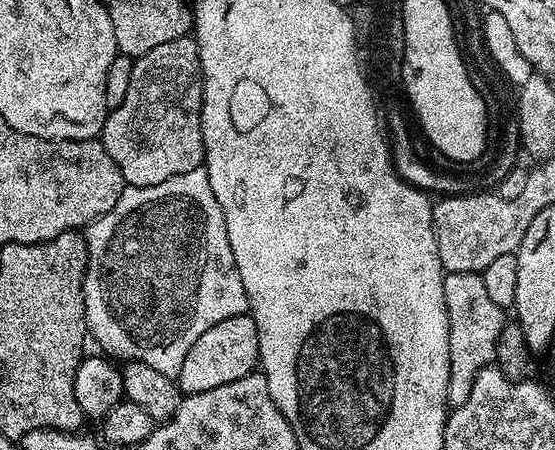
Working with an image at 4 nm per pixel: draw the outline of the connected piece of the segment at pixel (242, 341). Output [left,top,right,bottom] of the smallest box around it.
[176,313,258,395]

